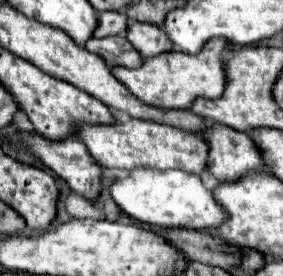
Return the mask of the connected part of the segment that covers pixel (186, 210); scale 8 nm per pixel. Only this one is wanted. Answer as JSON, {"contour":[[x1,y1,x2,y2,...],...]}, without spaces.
{"contour":[[130,170,126,180,116,180,110,188,116,204,132,218,160,228,186,228,186,230,216,230,226,222,226,212,214,200,214,194,202,184,200,176,184,170]]}

